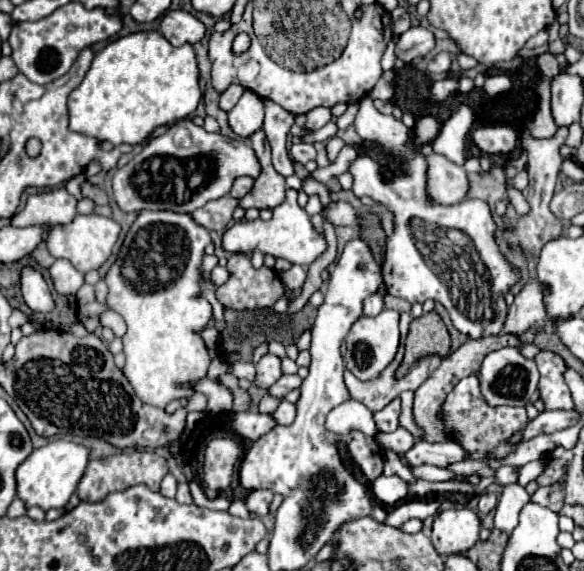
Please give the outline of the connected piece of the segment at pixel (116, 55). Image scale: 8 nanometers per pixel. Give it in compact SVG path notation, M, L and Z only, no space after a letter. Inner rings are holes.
M140 31L126 37L120 37L108 43L102 51L94 55L94 61L82 79L82 83L68 97L70 113L70 131L94 137L98 141L110 141L112 145L142 143L156 127L172 125L180 119L186 119L198 107L202 99L198 85L198 65L192 45L174 47L158 31Z

